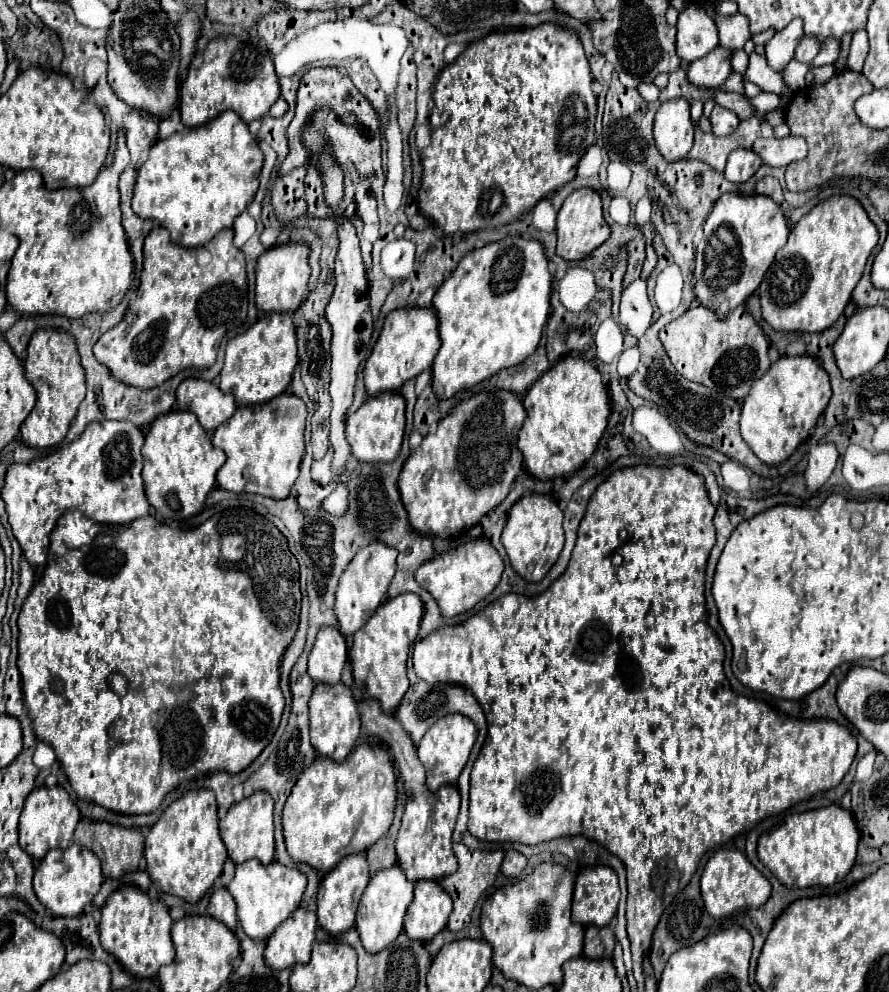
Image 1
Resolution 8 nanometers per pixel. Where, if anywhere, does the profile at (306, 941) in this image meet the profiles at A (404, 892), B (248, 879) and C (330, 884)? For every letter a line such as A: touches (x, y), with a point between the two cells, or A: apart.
A: apart
B: touches (281, 923)
C: touches (316, 919)

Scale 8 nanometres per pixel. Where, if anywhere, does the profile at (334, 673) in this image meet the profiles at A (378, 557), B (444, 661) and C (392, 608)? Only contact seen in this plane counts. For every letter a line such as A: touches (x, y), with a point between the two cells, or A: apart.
A: touches (340, 632)
B: apart
C: touches (348, 652)

